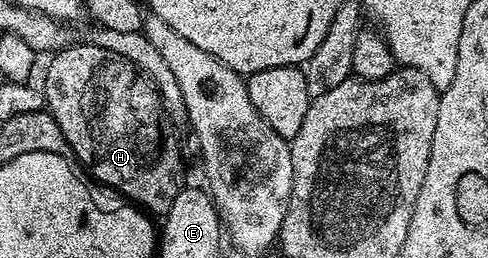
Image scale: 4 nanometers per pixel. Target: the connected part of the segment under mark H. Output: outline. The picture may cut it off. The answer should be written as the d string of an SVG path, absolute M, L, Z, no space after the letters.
M76 42L72 47L63 48L54 54L47 72L44 106L59 121L59 129L63 129L63 137L67 137L78 164L86 163L99 182L114 187L118 196L126 195L130 204L157 217L168 213L175 197L186 186L185 163L175 148L165 147L167 116L161 107L161 94L130 59L90 43Z

